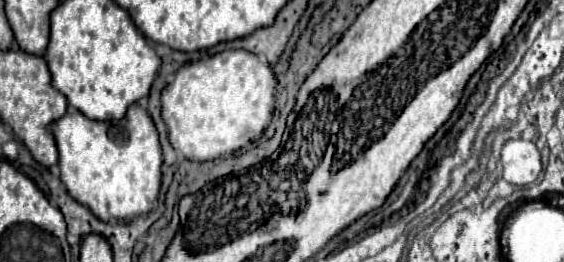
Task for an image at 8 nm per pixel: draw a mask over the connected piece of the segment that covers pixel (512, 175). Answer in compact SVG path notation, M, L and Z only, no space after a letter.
M508 140L500 152L502 162L502 178L516 186L532 184L540 170L540 152L534 142L528 140Z

